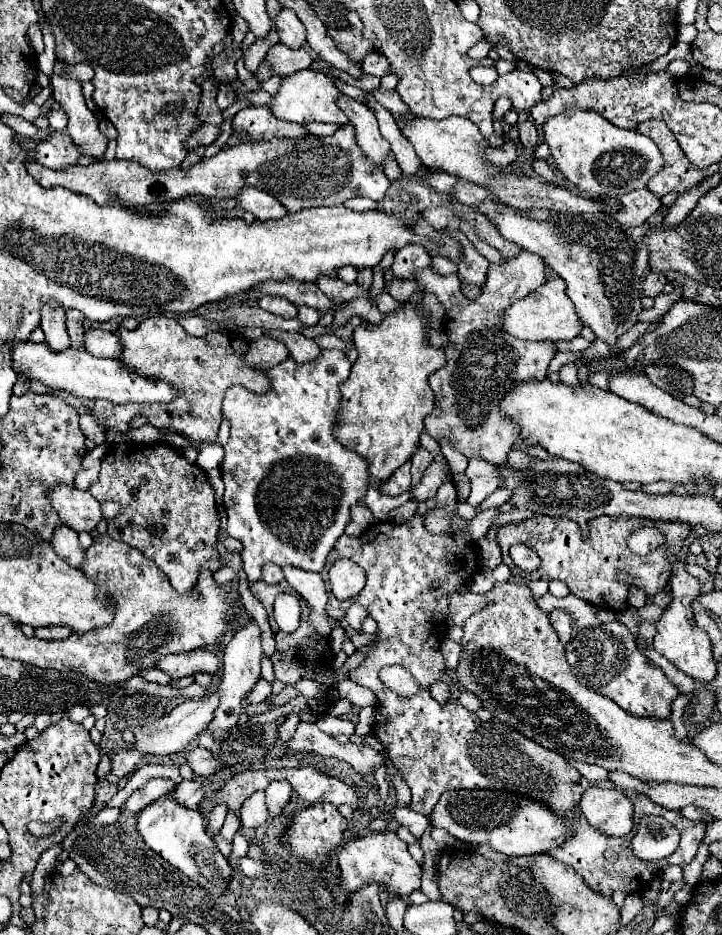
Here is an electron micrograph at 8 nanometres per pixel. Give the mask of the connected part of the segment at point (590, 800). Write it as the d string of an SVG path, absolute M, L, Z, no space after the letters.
M591 786L581 798L585 818L609 836L627 836L633 828L631 800L621 790Z

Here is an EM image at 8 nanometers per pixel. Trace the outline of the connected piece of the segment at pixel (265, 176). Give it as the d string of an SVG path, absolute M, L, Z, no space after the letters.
M341 126L333 136L317 138L305 136L299 140L293 138L273 138L271 142L245 142L239 146L225 148L209 160L201 160L189 170L165 170L163 174L153 174L151 170L139 166L139 162L111 160L95 162L89 166L67 166L61 170L45 168L33 160L25 162L29 174L45 188L67 188L77 194L91 196L99 204L111 204L119 200L123 206L151 206L151 204L169 204L187 196L213 196L213 198L231 198L239 192L241 180L247 186L275 196L287 212L299 212L305 208L321 206L339 206L341 202L367 196L379 202L387 188L387 176L367 158L355 140L353 126Z

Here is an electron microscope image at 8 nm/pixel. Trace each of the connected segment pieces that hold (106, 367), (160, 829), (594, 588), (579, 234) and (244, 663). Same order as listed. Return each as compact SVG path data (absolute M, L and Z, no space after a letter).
M11 342L11 360L13 370L35 382L43 382L45 386L53 390L63 390L67 394L73 394L77 398L103 398L113 404L127 404L127 402L171 402L175 398L173 386L167 386L165 382L153 382L147 378L141 378L135 372L129 372L119 360L109 358L95 358L85 350L61 350L53 352L49 350L47 342Z
M171 796L161 798L151 806L147 806L145 810L141 810L137 820L137 830L151 850L155 850L171 866L187 874L187 878L195 880L201 888L209 890L215 896L221 896L225 894L231 882L233 868L227 862L227 858L217 850L215 842L209 838L205 828L207 828L207 820L201 812L179 806L177 802L173 802Z
M535 516L523 522L513 522L505 524L497 532L497 544L503 554L503 562L511 568L513 574L517 574L517 566L513 564L509 556L509 548L513 544L527 544L531 550L535 550L541 558L541 566L533 572L521 572L525 578L541 578L543 574L551 576L553 580L561 580L569 586L571 594L575 594L581 600L591 602L597 608L607 608L607 610L621 610L627 606L627 584L617 582L617 572L625 570L633 578L633 584L637 588L645 588L649 596L655 596L661 592L671 576L671 558L679 554L685 538L687 538L687 524L685 522L655 522L653 526L660 528L661 533L667 536L667 546L657 548L649 556L635 556L627 548L627 538L641 526L645 526L645 520L639 518L595 518L589 522L587 534L581 532L577 522L565 520L565 518L549 518L549 516Z
M495 202L477 204L475 210L483 216L487 216L493 222L493 226L503 234L503 238L507 238L507 240L519 244L523 250L543 258L567 282L567 296L573 300L581 322L585 326L589 326L597 338L601 338L603 342L607 342L613 348L613 352L609 356L623 352L617 346L617 338L623 336L637 322L637 314L641 312L641 298L643 298L641 282L649 274L649 264L647 264L649 254L647 254L647 246L643 244L643 236L647 234L645 232L647 228L662 223L665 216L663 212L653 214L639 228L625 228L625 226L619 226L617 222L613 222L613 218L609 218L603 212L597 212L597 214L557 214L555 220L539 222L539 220L533 220L527 214L519 212L519 210L513 210L509 206L495 204Z
M251 622L249 626L245 626L243 630L239 630L233 640L227 644L225 648L225 656L223 656L223 674L221 674L221 684L219 684L219 694L221 694L221 700L219 700L219 706L213 714L213 720L211 724L207 726L207 732L209 736L217 742L217 744L223 744L229 736L229 730L233 728L233 724L239 720L239 714L241 714L241 702L245 698L245 694L255 686L255 682L261 678L261 668L259 668L259 662L261 662L261 656L263 656L263 648L261 648L261 630L255 622Z

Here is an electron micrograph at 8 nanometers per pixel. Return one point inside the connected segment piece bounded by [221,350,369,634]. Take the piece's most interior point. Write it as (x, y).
(289, 485)

